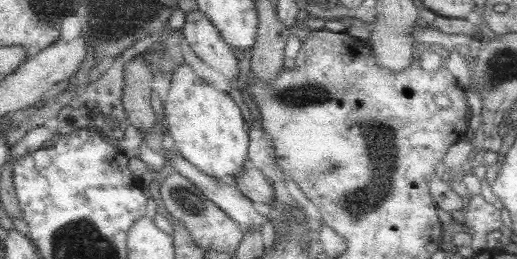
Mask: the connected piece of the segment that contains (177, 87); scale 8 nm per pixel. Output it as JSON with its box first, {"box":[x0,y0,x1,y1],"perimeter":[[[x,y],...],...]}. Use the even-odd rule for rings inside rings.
{"box":[164,65,278,205],"perimeter":[[[182,65],[170,77],[170,91],[164,103],[166,137],[170,145],[198,169],[210,177],[218,177],[236,185],[254,203],[272,205],[278,193],[276,185],[264,175],[262,169],[244,167],[250,151],[250,129],[238,101],[224,91],[208,85],[190,65]]]}

